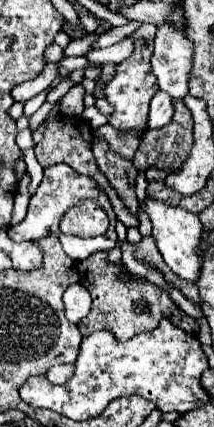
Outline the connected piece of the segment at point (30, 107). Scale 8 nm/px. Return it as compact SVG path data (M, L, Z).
M48 91L38 93L38 95L36 95L36 97L32 97L30 101L26 101L26 103L24 103L24 115L34 115L34 113L36 113L36 109L46 101L46 93L48 93Z

